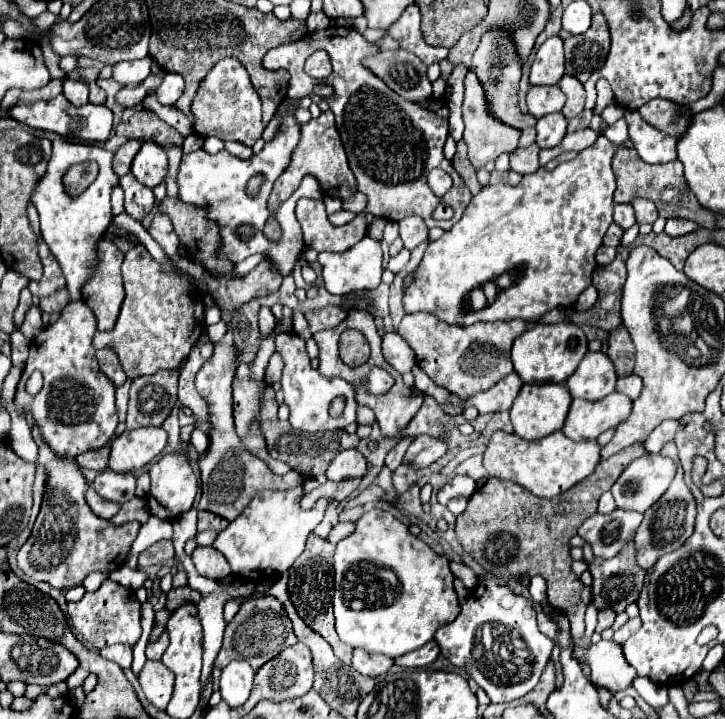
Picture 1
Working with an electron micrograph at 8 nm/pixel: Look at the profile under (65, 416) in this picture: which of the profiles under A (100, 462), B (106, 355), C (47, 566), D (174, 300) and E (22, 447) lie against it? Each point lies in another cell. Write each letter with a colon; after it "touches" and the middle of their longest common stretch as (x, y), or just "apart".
A: touches (90, 449)
B: touches (102, 371)
C: touches (49, 445)
D: touches (92, 339)
E: touches (17, 412)

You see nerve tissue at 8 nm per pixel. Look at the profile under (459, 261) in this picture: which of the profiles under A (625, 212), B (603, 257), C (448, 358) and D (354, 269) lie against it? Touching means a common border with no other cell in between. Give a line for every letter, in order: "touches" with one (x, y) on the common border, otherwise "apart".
A: touches (613, 212)
B: touches (595, 255)
C: touches (469, 324)
D: apart

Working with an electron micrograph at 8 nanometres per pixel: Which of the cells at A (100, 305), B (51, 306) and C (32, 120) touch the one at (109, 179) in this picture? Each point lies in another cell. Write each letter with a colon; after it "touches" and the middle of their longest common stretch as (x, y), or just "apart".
A: touches (89, 278)
B: touches (68, 294)
C: touches (69, 139)

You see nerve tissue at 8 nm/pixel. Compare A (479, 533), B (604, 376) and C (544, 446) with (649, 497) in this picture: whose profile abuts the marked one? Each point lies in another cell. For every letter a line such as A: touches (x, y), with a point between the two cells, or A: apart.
A: touches (625, 468)
B: apart
C: apart

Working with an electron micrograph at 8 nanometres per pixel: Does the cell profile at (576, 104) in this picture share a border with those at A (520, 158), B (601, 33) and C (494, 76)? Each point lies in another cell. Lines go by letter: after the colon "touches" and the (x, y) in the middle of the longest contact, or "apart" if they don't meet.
A: apart
B: touches (575, 77)
C: apart

